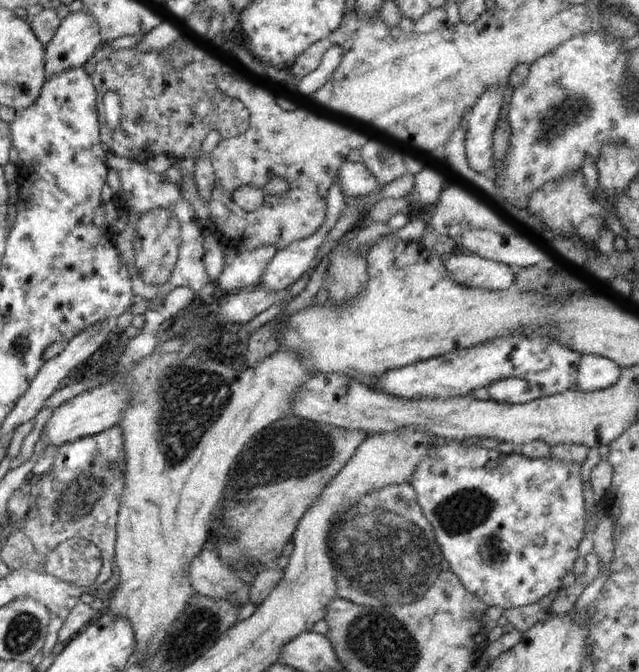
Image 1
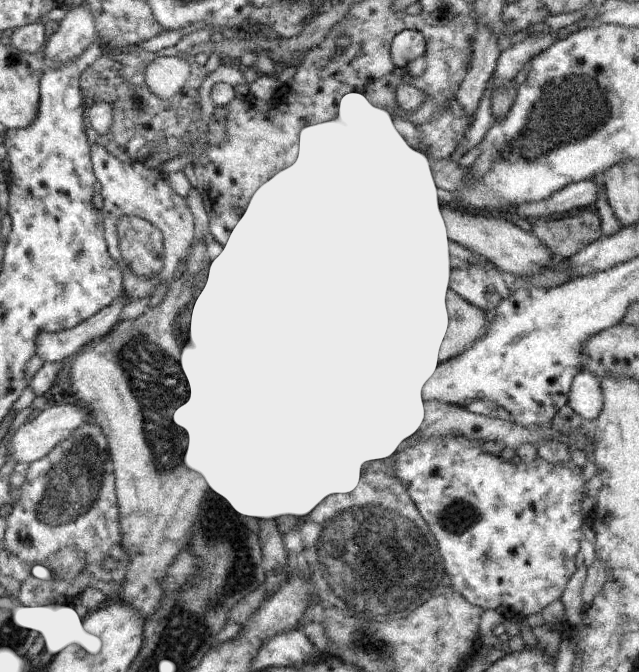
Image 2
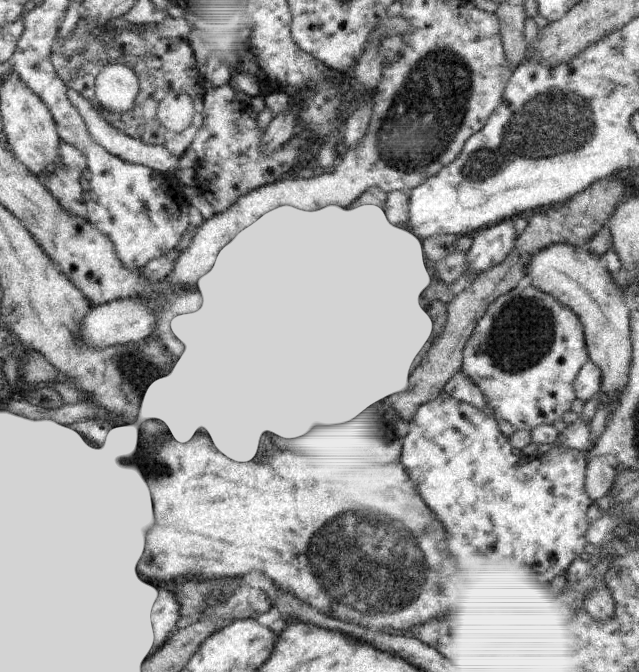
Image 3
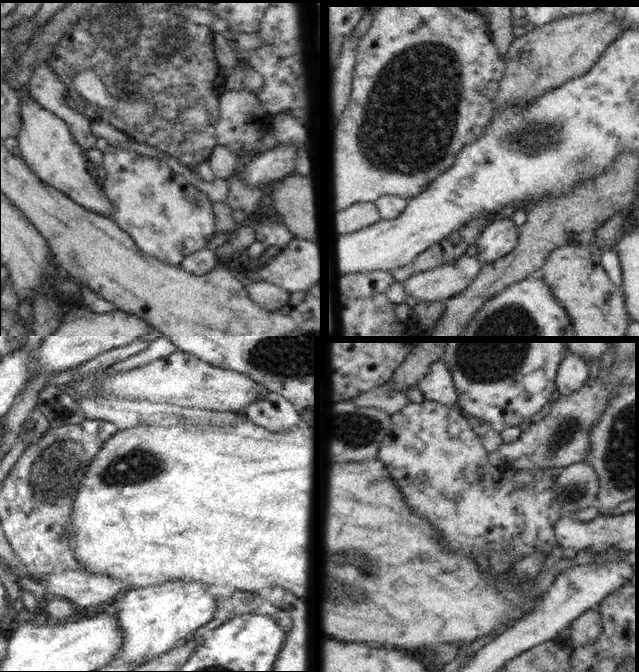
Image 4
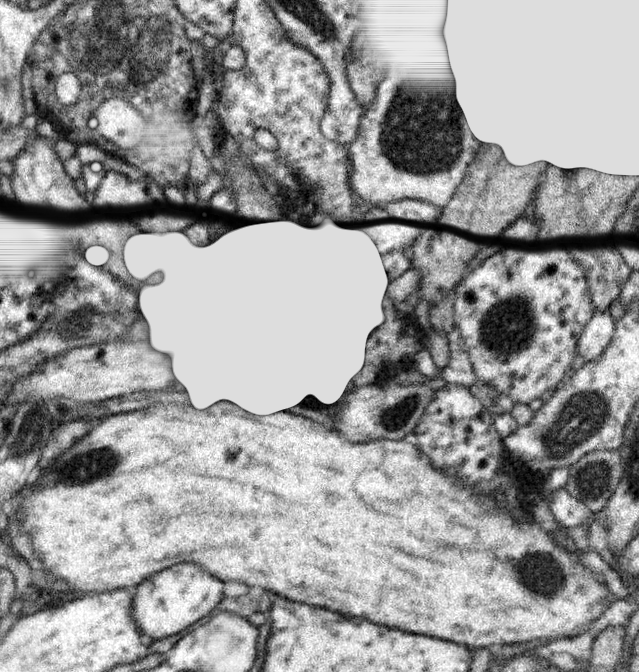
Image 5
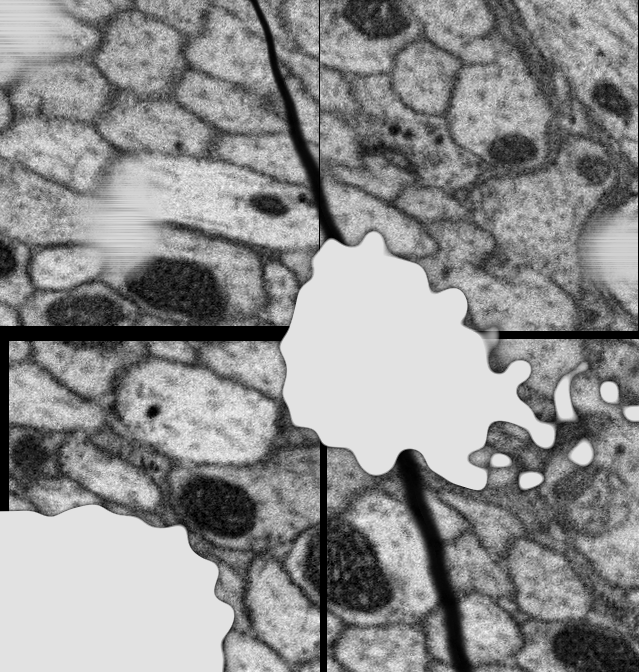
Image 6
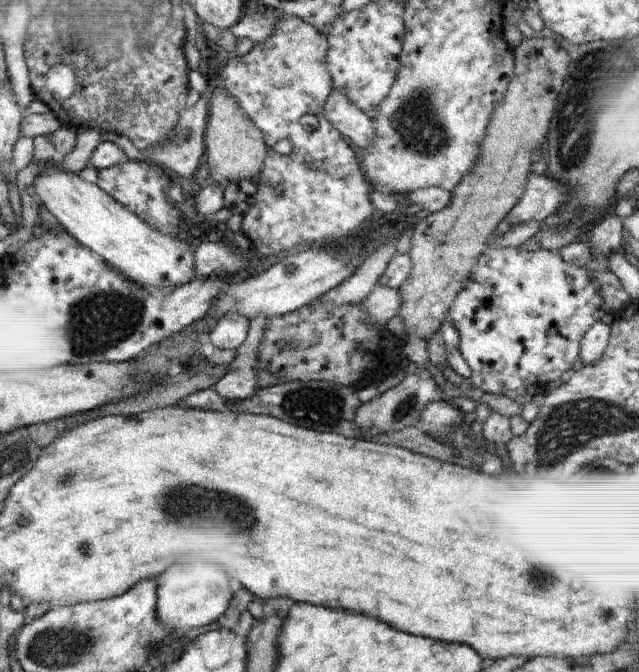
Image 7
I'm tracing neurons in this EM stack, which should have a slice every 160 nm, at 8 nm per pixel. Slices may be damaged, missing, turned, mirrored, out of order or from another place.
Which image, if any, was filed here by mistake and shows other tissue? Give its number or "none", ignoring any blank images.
6

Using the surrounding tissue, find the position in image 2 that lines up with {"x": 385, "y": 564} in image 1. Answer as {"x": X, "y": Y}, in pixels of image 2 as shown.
{"x": 381, "y": 570}

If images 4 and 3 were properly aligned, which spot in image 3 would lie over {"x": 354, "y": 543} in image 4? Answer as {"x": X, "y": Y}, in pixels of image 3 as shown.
{"x": 384, "y": 535}

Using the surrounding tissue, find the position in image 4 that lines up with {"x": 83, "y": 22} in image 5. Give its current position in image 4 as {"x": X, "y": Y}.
{"x": 93, "y": 16}

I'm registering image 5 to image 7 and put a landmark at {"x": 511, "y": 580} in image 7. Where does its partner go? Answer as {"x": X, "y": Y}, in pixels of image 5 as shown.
{"x": 511, "y": 575}

